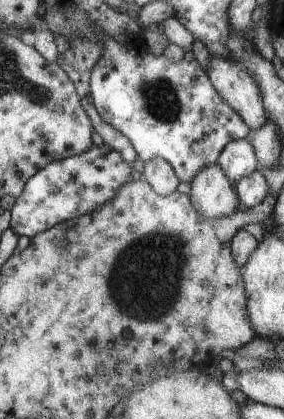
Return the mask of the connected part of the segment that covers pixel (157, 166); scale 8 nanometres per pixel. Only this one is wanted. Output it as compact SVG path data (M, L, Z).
M164 158L148 159L144 163L144 170L141 173L143 174L142 178L160 196L166 196L176 191L180 184L171 164L168 164Z

